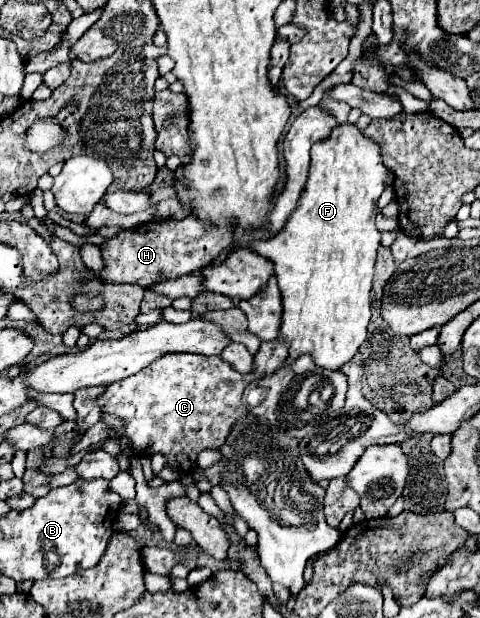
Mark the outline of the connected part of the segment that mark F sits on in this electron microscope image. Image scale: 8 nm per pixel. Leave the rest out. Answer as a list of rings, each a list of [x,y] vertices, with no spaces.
[[[343,124],[343,126],[337,126],[331,134],[331,138],[327,138],[327,142],[317,142],[313,148],[311,148],[311,168],[309,168],[309,180],[305,184],[305,190],[301,194],[301,200],[299,200],[299,206],[297,210],[291,214],[289,222],[287,222],[278,234],[273,238],[267,240],[253,240],[249,244],[249,250],[257,252],[259,256],[265,256],[269,260],[273,261],[275,274],[279,288],[281,288],[281,296],[283,296],[283,326],[279,330],[279,340],[285,340],[289,342],[289,360],[295,360],[299,354],[311,354],[315,358],[315,364],[321,366],[321,368],[327,368],[327,370],[339,370],[347,358],[355,356],[355,352],[359,350],[359,346],[365,342],[365,336],[367,336],[367,324],[369,324],[369,318],[371,318],[371,298],[369,298],[369,292],[371,292],[371,282],[373,282],[373,266],[375,266],[377,258],[377,248],[379,248],[379,230],[375,228],[375,216],[377,216],[377,200],[379,196],[383,194],[385,190],[385,180],[387,176],[387,168],[383,166],[383,160],[381,160],[381,152],[379,152],[379,144],[377,142],[371,142],[369,138],[363,136],[363,132],[359,132],[353,124]]]

